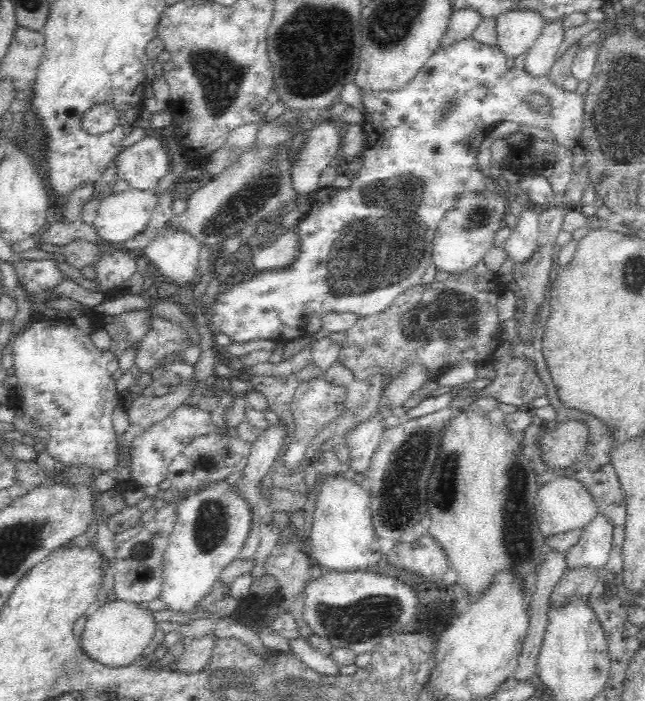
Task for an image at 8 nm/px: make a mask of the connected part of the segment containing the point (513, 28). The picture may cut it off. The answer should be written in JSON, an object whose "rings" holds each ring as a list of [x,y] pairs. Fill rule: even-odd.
{"rings":[[[515,9],[504,12],[497,17],[497,45],[508,56],[509,61],[519,55],[526,53],[537,41],[546,21],[544,17],[532,9]]]}

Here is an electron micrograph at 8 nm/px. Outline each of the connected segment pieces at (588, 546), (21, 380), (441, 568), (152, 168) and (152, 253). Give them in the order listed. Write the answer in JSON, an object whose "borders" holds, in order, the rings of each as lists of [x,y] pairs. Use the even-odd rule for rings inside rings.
{"borders":[[[[598,512],[584,527],[580,540],[566,553],[567,568],[574,566],[603,567],[613,545],[613,524],[606,512]]],[[[56,257],[48,258],[48,260],[24,260],[20,259],[20,262],[16,262],[15,272],[17,274],[17,280],[20,280],[20,284],[22,284],[22,288],[26,288],[26,294],[36,294],[36,298],[29,304],[29,314],[28,320],[24,322],[24,324],[20,324],[20,332],[16,334],[16,336],[12,339],[12,358],[14,359],[15,376],[18,379],[18,384],[13,388],[11,394],[8,397],[7,405],[10,408],[15,408],[16,410],[20,410],[25,417],[30,418],[32,422],[38,425],[38,430],[30,430],[34,436],[48,436],[48,438],[44,438],[48,444],[46,444],[46,450],[48,450],[48,454],[54,458],[54,460],[62,460],[64,464],[88,464],[95,465],[96,468],[102,468],[104,473],[108,473],[114,466],[116,466],[116,443],[117,437],[115,436],[115,431],[113,430],[112,425],[112,416],[113,410],[118,407],[118,400],[120,400],[120,396],[118,396],[118,390],[116,390],[116,382],[114,378],[112,378],[113,372],[119,370],[119,360],[116,358],[116,354],[112,354],[110,350],[99,350],[94,347],[92,340],[90,339],[90,334],[92,331],[101,329],[104,326],[104,318],[105,315],[98,315],[97,312],[92,310],[92,307],[87,307],[82,305],[80,302],[73,301],[73,304],[70,304],[68,308],[57,308],[55,306],[56,303],[59,302],[60,299],[70,299],[70,298],[60,298],[60,296],[54,297],[54,288],[64,280],[64,278],[70,279],[67,275],[64,275],[58,269],[58,259]]],[[[430,534],[416,536],[411,542],[398,540],[385,558],[396,569],[409,570],[441,586],[443,575],[450,569],[447,553]]],[[[145,136],[125,148],[117,157],[117,176],[131,188],[150,191],[170,172],[171,153],[164,141]]],[[[166,221],[156,228],[143,256],[166,278],[184,286],[198,281],[200,246],[193,234],[172,221]]]]}

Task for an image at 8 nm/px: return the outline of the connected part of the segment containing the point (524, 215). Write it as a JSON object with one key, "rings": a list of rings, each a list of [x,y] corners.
{"rings":[[[533,205],[524,207],[517,220],[517,225],[505,241],[508,256],[515,265],[521,265],[531,260],[532,254],[538,248],[539,224],[538,209]]]}

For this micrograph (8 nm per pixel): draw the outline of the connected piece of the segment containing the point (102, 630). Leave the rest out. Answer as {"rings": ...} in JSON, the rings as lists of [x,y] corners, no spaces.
{"rings":[[[106,600],[87,618],[81,647],[94,659],[108,667],[125,667],[137,662],[144,650],[152,647],[156,622],[148,602],[126,602],[125,600]]]}

